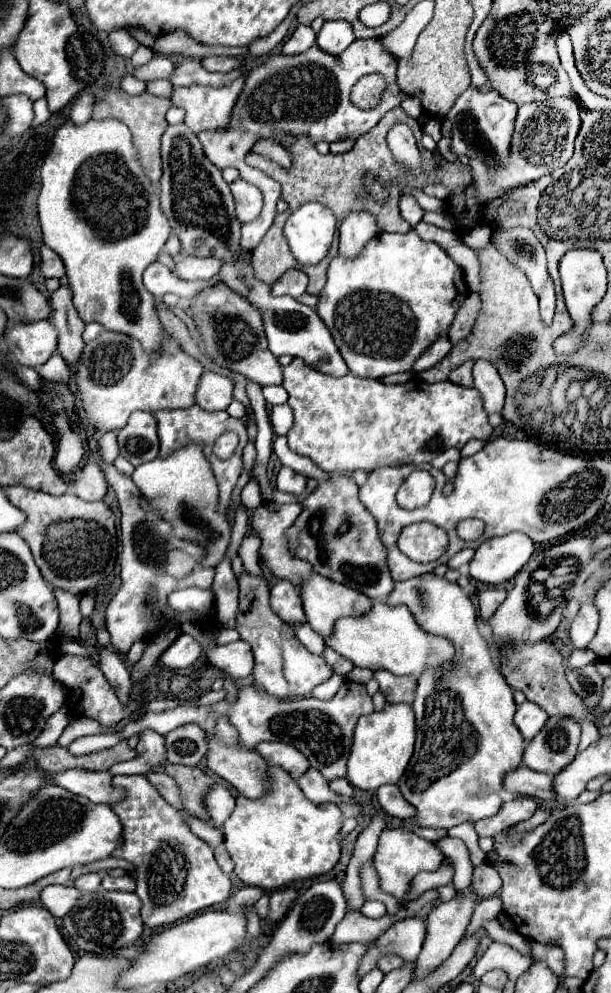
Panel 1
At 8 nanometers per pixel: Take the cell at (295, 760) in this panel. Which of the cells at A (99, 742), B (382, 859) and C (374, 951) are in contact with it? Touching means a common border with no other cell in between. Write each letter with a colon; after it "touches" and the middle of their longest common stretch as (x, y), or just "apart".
A: touches (288, 744)
B: apart
C: apart

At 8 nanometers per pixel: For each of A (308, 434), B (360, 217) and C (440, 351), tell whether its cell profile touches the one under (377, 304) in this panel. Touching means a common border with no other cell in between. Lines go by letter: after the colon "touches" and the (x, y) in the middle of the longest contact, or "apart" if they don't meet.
A: touches (362, 376)
B: touches (361, 252)
C: touches (426, 349)

